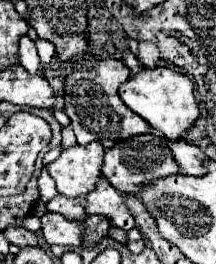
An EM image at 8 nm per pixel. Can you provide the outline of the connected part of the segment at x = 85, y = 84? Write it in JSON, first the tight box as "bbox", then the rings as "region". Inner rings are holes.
{"bbox":[65,58,151,148],"region":[[[115,58],[95,60],[91,70],[73,70],[65,76],[65,114],[71,118],[77,142],[87,144],[97,140],[105,148],[113,146],[117,140],[125,140],[137,134],[149,134],[151,126],[139,116],[133,114],[119,98],[119,86],[131,76],[129,68]]]}

